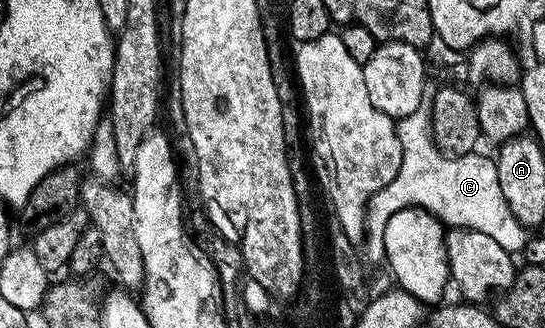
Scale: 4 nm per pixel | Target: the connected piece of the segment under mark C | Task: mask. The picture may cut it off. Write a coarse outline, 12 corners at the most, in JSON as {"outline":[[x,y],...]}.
{"outline":[[431,102],[398,119],[397,176],[368,223],[426,210],[508,252],[529,234],[509,212],[494,157],[441,153]]}

